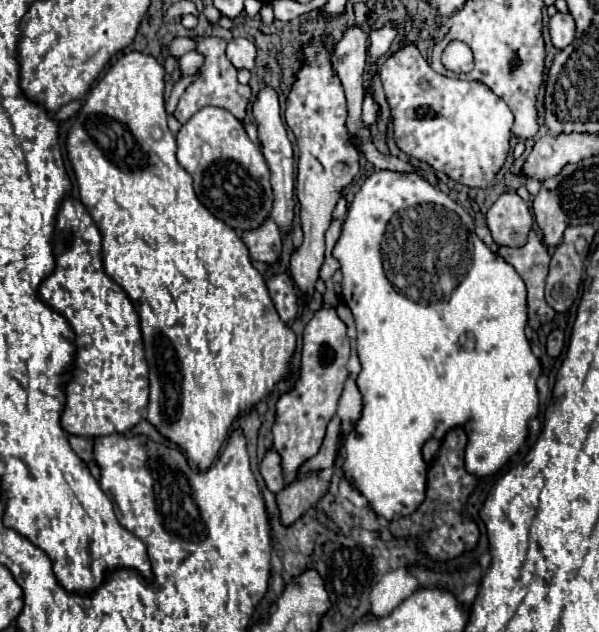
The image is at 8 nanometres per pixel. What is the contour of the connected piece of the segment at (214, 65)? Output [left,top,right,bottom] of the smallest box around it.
[174,36,252,124]

